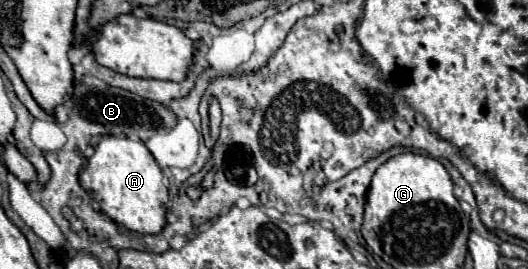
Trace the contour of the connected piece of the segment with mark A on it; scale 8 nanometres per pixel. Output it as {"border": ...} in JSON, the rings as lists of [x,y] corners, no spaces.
{"border":[[[104,137],[94,155],[86,159],[86,167],[80,173],[82,187],[94,195],[100,209],[118,225],[136,233],[160,233],[166,225],[168,213],[168,187],[164,185],[162,169],[142,141],[128,137]]]}

